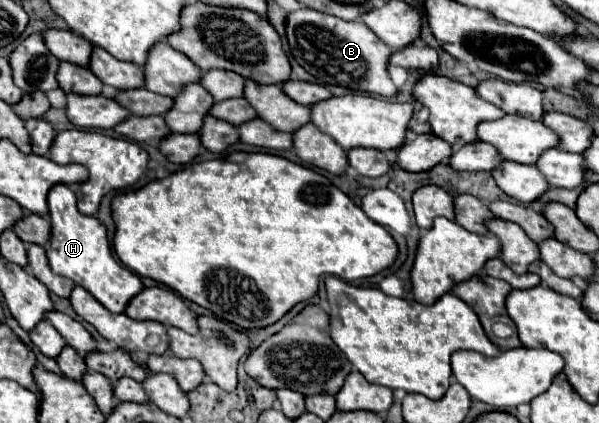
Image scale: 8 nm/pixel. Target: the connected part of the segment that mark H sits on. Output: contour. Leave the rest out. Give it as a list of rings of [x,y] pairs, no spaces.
[[[57,183],[49,191],[49,221],[51,221],[51,239],[49,243],[45,243],[45,253],[53,273],[63,275],[81,285],[109,311],[123,313],[129,299],[143,289],[143,283],[139,275],[119,265],[117,259],[113,257],[105,225],[101,225],[97,217],[83,215],[77,211],[75,193],[71,191],[69,185]]]

